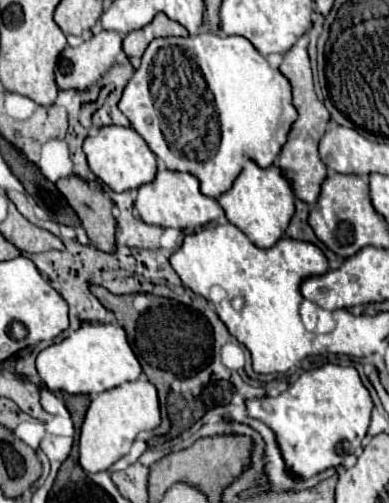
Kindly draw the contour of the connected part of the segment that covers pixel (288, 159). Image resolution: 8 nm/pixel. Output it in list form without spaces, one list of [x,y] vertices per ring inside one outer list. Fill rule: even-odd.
[[[293,45],[285,55],[283,55],[283,63],[279,67],[279,71],[289,79],[291,87],[293,87],[293,105],[299,113],[299,119],[293,123],[287,143],[281,149],[279,161],[277,165],[283,169],[283,173],[291,179],[293,183],[293,191],[299,199],[307,201],[307,203],[315,203],[321,191],[321,183],[327,175],[327,167],[323,165],[323,161],[319,159],[317,153],[317,143],[323,137],[327,123],[329,123],[329,111],[325,109],[325,105],[317,99],[315,89],[313,89],[313,77],[311,77],[311,65],[309,65],[309,55],[305,47]]]

